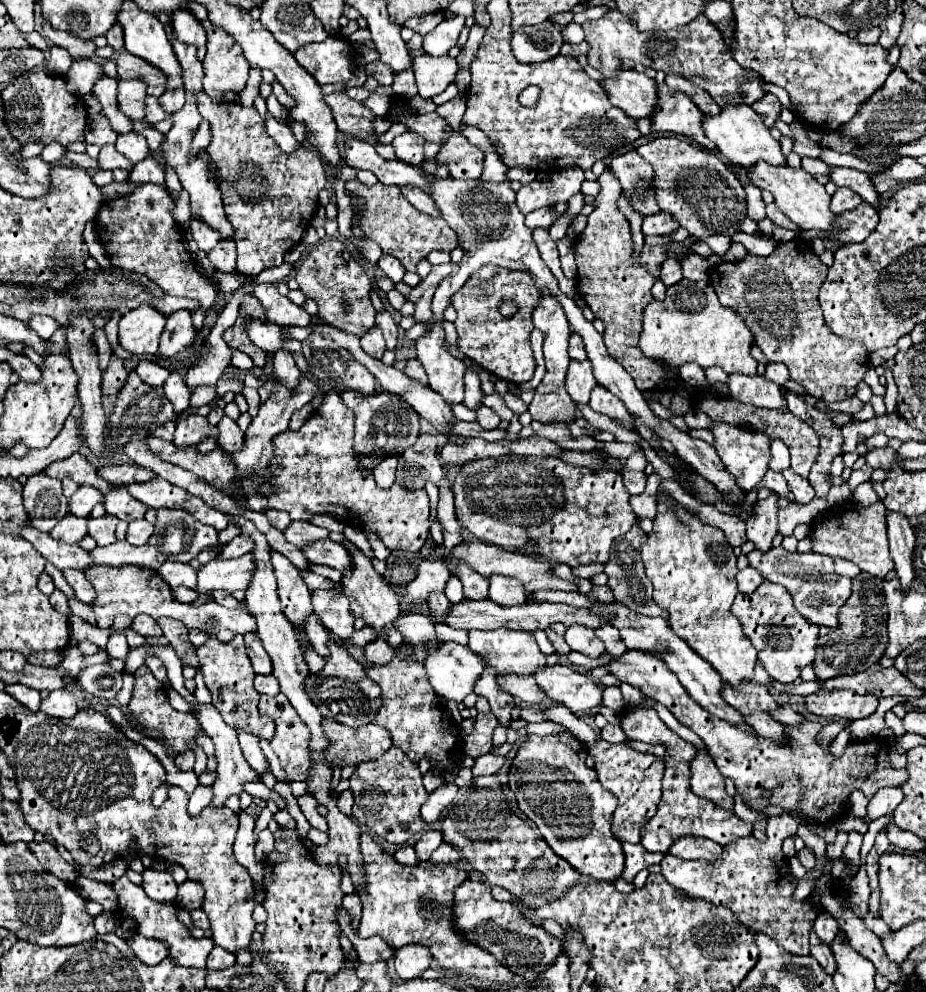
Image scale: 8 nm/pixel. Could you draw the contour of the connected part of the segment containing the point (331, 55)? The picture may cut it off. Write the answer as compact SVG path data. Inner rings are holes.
M328 36L320 44L306 44L298 48L294 58L322 86L334 82L348 82L356 78L352 70L356 54L352 44L342 36Z

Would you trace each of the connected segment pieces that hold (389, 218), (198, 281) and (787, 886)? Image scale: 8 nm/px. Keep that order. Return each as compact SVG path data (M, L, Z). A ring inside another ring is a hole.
M360 180L346 182L350 192L362 196L366 200L366 208L362 212L362 228L366 238L374 240L384 254L392 254L400 260L400 264L408 272L416 272L416 264L426 258L432 250L444 250L452 252L458 244L456 232L444 222L434 220L422 212L418 212L400 192L398 186L386 186L382 182L376 182L374 186L364 186Z
M138 184L132 194L102 204L96 216L96 232L112 260L112 266L146 274L166 294L198 300L202 310L192 314L194 326L200 330L204 326L204 314L208 308L214 306L218 292L214 290L210 280L198 276L194 258L186 250L178 224L172 218L172 210L174 202L162 184Z
M774 816L768 820L768 838L766 842L758 842L754 836L742 838L724 848L724 854L714 864L706 860L684 860L672 854L666 854L660 862L662 876L674 884L676 890L684 892L690 898L700 898L716 906L728 908L738 916L740 924L746 924L750 930L764 932L778 946L792 954L808 954L808 932L814 924L816 914L820 912L820 904L810 898L796 902L792 900L792 892L796 886L794 876L790 874L790 866L782 854L784 838L796 834L798 824L788 816Z

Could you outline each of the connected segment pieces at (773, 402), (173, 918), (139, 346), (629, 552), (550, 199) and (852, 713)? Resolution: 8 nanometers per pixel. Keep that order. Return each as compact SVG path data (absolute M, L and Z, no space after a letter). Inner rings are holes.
M734 374L728 382L730 394L736 400L742 400L746 404L754 404L758 408L774 408L788 412L786 398L780 392L778 384L770 384L768 380L762 380L762 376L742 376Z
M126 876L118 878L114 882L114 890L118 894L118 912L124 920L132 920L136 924L136 932L146 936L146 938L154 938L166 944L168 948L168 956L182 966L192 966L192 968L206 968L206 958L210 954L210 950L214 948L214 940L210 938L202 938L196 940L188 934L188 928L178 920L178 906L172 902L154 902L146 896L146 892L142 892L142 886L132 884Z
M140 306L120 318L118 342L134 356L156 354L160 334L166 326L166 316L152 306Z
M636 518L632 528L626 532L626 536L618 538L612 544L610 560L606 562L604 574L608 576L608 586L614 590L614 600L628 606L632 612L638 612L638 614L644 614L644 616L662 616L662 618L666 618L666 612L662 612L652 602L652 584L644 574L644 564L642 564L642 556L640 556L640 548L642 548L644 540L646 540L646 534L640 530L640 518Z
M562 168L552 174L550 184L542 184L538 180L522 186L516 192L516 206L528 214L544 206L554 206L558 202L568 202L574 194L580 192L580 184L584 182L584 170L574 168Z
M834 690L834 692L816 692L806 696L808 712L824 718L846 718L858 720L870 716L878 706L878 698L868 694L860 696L850 690Z

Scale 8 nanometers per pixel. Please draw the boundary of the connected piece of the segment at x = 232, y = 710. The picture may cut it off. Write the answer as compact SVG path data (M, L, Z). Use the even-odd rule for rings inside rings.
M236 634L230 642L220 642L218 638L212 636L196 652L200 658L200 672L204 674L204 682L212 694L212 704L222 714L224 722L230 724L232 728L242 728L254 736L262 736L262 738L270 740L270 736L274 734L274 722L270 718L260 718L260 714L258 714L260 694L256 692L256 688L252 684L252 680L254 680L252 664L246 654L242 634Z

